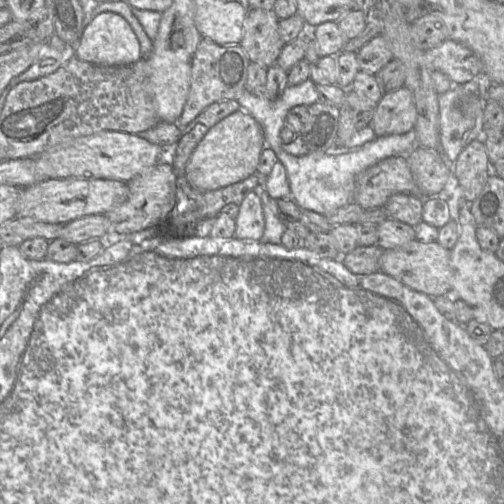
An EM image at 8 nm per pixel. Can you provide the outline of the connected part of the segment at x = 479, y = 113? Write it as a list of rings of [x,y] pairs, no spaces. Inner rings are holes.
[[[478,83],[453,85],[447,92],[438,95],[440,138],[439,153],[444,153],[454,163],[460,152],[478,136],[484,134],[484,102],[477,94]]]

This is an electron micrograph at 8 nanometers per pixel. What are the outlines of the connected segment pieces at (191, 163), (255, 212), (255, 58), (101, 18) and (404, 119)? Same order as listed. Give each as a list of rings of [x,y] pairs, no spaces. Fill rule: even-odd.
[[[239,109],[209,128],[187,163],[187,180],[199,191],[217,190],[243,181],[257,173],[260,155],[265,147],[260,124],[243,109]]]
[[[251,191],[240,205],[235,219],[235,238],[259,241],[265,230],[265,217],[262,201],[255,191]]]
[[[250,9],[240,45],[250,61],[268,68],[276,64],[286,44],[280,38],[279,18],[273,9]]]
[[[102,12],[84,28],[77,43],[76,57],[101,66],[125,66],[138,62],[142,55],[139,40],[130,24],[117,13]]]
[[[405,86],[383,94],[377,103],[370,126],[376,136],[405,134],[412,130],[417,111],[412,92]]]

